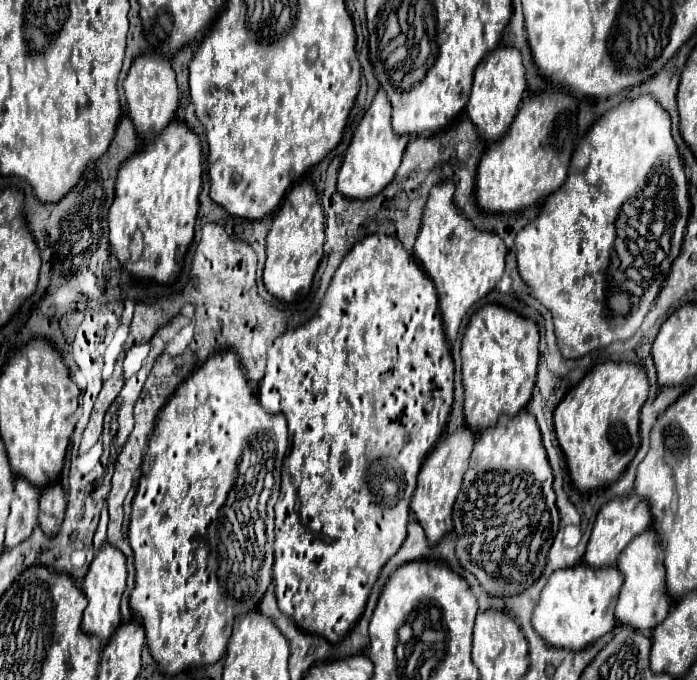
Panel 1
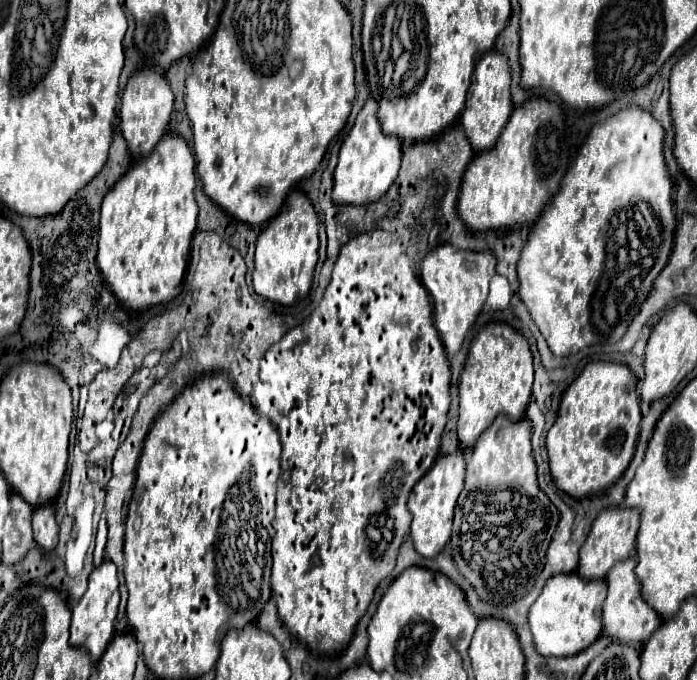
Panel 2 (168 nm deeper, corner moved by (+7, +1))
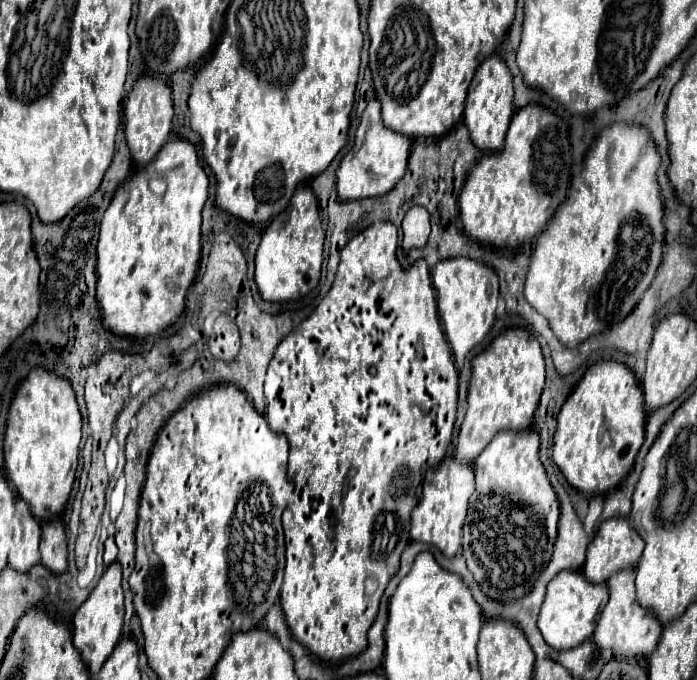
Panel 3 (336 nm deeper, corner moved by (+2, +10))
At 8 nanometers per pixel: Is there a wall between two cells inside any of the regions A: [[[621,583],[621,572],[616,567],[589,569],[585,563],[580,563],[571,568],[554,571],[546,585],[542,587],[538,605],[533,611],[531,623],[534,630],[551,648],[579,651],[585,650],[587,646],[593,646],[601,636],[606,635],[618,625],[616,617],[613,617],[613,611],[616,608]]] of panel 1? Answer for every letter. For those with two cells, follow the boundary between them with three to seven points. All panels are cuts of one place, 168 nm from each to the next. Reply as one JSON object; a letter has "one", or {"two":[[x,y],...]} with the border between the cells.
{"A":"one"}

